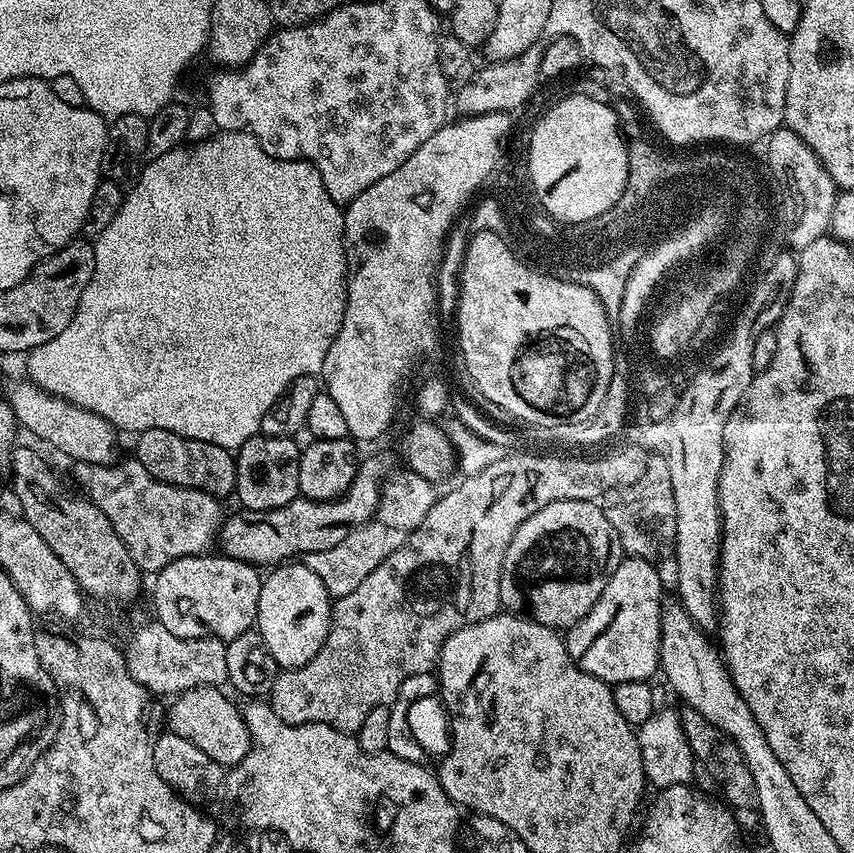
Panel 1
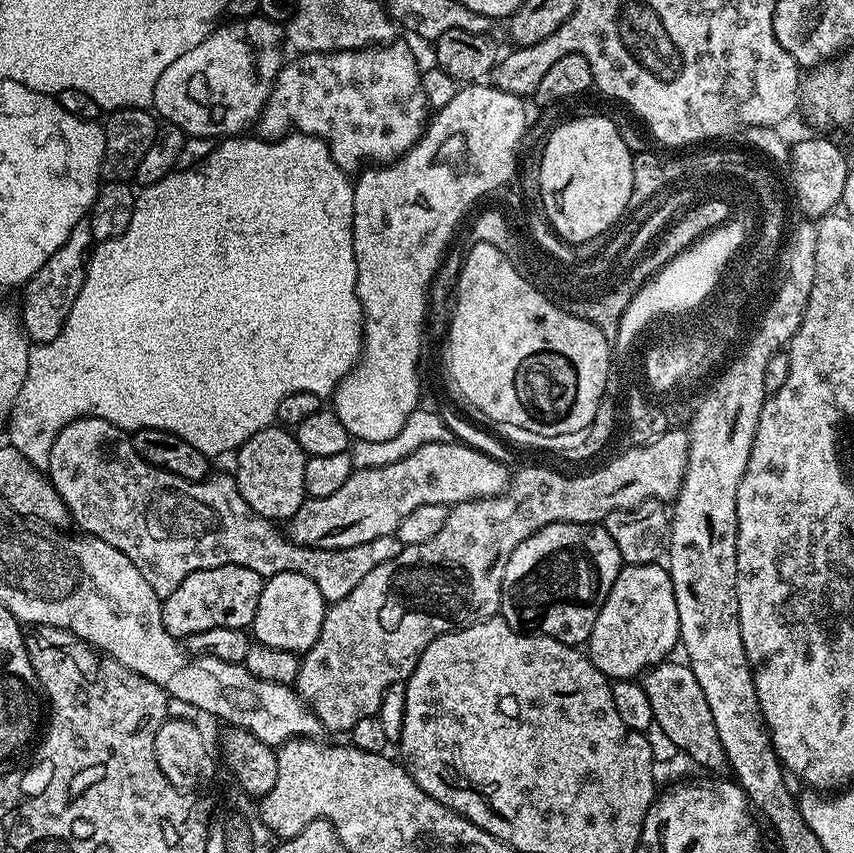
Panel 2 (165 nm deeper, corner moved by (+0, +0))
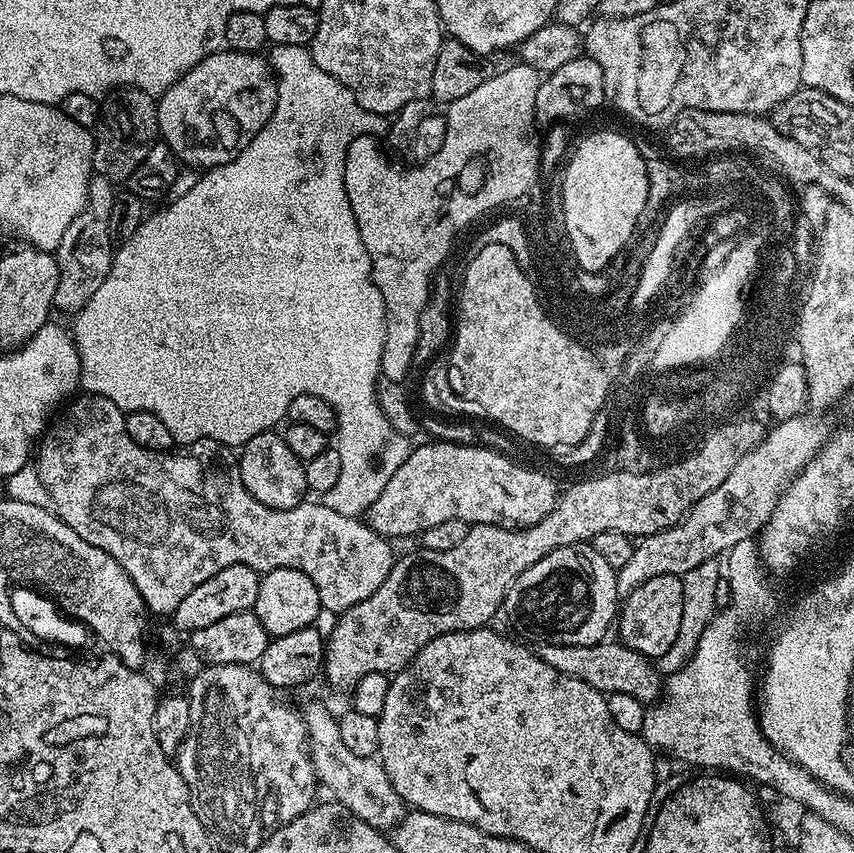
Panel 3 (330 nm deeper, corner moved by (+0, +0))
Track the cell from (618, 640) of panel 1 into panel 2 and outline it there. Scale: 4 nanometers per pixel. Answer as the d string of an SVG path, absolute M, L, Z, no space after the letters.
M663 563L630 564L621 567L618 578L594 622L594 630L590 630L590 638L586 645L586 655L592 665L609 681L631 680L653 668L655 664L663 664L669 659L672 651L677 651L680 638L678 622L678 606L674 598L674 586Z

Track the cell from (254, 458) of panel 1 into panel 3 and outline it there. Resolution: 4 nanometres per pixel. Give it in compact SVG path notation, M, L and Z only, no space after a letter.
M269 430L250 438L250 442L242 445L238 452L240 461L240 477L250 494L262 502L262 506L274 510L290 510L294 506L305 503L308 487L304 473L304 461L300 460L286 446L283 435L279 431Z

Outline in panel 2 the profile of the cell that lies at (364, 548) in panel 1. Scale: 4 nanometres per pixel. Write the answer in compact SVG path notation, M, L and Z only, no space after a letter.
M83 416L74 422L70 422L58 434L58 438L54 438L54 446L48 455L48 466L46 475L52 481L56 492L62 498L62 502L66 502L68 507L68 515L73 525L77 524L81 533L97 536L102 542L106 542L110 546L114 546L114 550L122 550L122 554L126 554L126 558L130 558L130 562L134 562L134 566L138 566L138 570L142 574L142 578L146 578L146 582L150 582L150 586L154 590L154 594L158 597L169 596L174 594L174 590L178 590L178 586L182 586L182 582L191 572L198 570L210 570L218 566L226 566L233 564L234 566L246 566L250 570L254 570L262 577L270 577L274 574L282 574L283 572L297 572L306 578L310 578L310 582L314 582L314 586L318 586L318 590L322 590L322 598L325 602L335 602L346 598L346 594L350 594L350 590L354 590L354 586L358 586L358 582L362 582L362 578L366 578L366 574L370 574L370 570L374 570L374 566L382 566L382 562L390 562L390 558L394 558L401 550L402 545L396 541L395 535L383 536L382 538L374 538L374 542L362 542L358 546L350 546L349 548L339 548L338 550L326 550L325 548L307 548L301 544L296 544L293 540L288 539L283 531L280 532L273 521L267 520L265 516L260 516L253 510L248 503L242 498L242 494L236 489L235 475L228 476L209 475L203 480L183 480L174 474L170 474L161 468L155 468L153 464L146 463L141 456L134 450L131 439L127 435L122 434L122 430L118 426L114 426L110 422L106 422L106 418L94 418L93 416Z

